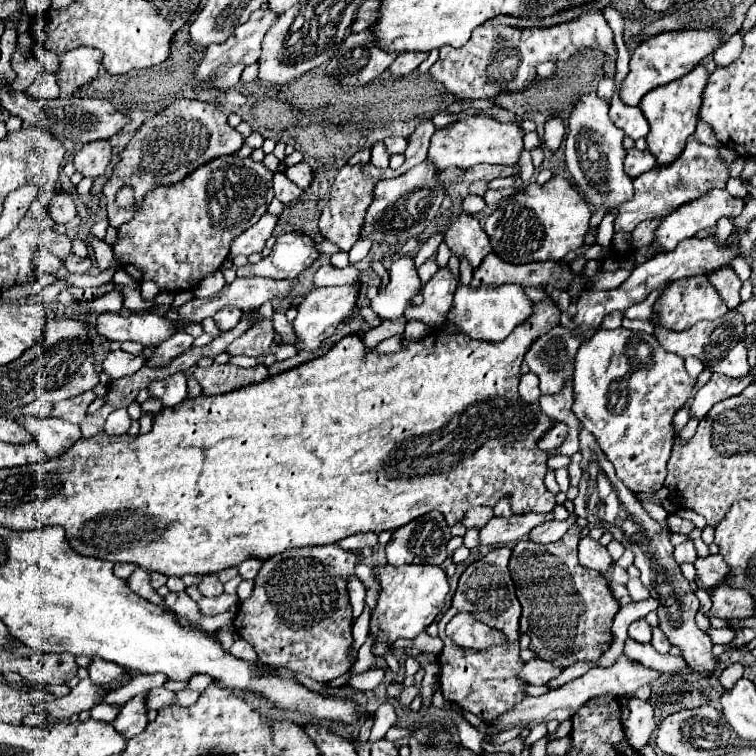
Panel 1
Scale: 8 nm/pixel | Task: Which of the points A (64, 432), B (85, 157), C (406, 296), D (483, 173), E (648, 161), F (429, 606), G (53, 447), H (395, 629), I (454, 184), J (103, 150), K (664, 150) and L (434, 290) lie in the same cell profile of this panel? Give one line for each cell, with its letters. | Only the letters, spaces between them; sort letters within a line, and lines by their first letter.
A G
B J
C
D I
E
F H
K
L

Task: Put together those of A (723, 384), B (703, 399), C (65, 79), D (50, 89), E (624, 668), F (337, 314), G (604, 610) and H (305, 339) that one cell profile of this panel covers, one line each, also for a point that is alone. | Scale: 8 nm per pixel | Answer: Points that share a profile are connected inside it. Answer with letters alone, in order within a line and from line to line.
A B
C
D
E
F H
G

